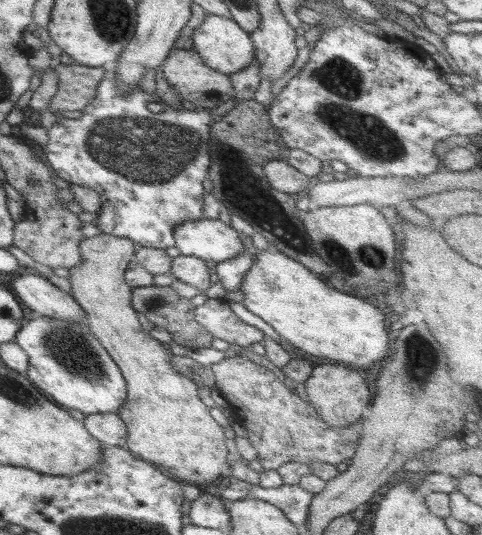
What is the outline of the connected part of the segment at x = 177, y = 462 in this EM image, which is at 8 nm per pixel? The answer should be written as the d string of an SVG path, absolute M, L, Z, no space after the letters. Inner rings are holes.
M102 233L82 239L78 244L81 262L68 269L67 280L71 285L68 294L84 310L84 325L113 359L124 379L125 398L115 413L124 422L127 431L124 447L135 458L155 466L168 478L207 490L220 482L220 471L228 465L222 427L208 414L209 408L200 402L196 394L198 387L170 365L170 354L160 346L160 342L141 330L136 311L131 306L132 288L123 276L127 265L133 259L134 247L136 246L128 239L118 239Z

